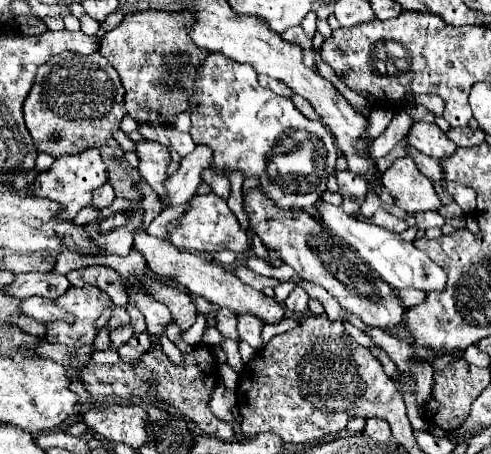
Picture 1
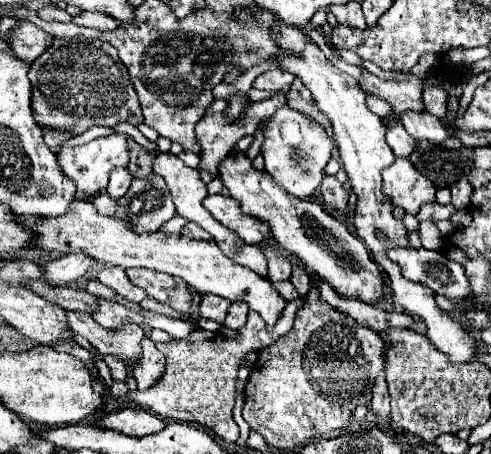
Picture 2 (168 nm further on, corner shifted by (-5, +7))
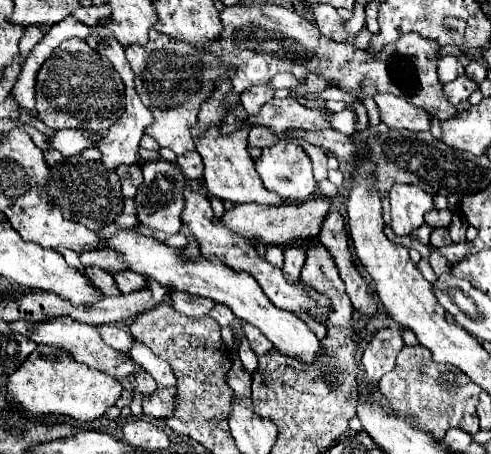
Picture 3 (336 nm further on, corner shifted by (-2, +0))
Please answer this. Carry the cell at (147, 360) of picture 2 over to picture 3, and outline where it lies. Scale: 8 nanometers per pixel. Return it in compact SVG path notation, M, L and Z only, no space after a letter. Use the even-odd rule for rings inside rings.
M158 388L152 396L144 396L144 402L142 402L144 414L154 420L166 420L168 412L172 412L172 408L176 404L174 400L176 400L174 388L168 388L168 390Z

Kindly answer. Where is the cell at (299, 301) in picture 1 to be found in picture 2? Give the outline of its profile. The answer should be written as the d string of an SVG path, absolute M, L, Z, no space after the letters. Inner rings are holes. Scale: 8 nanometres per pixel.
M295 265L293 275L291 275L291 283L299 291L299 295L307 295L311 289L311 275L301 265Z

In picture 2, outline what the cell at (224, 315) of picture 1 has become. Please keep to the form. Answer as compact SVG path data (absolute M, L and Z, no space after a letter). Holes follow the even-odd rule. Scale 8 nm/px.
M203 295L201 297L201 303L199 303L199 315L201 317L207 317L207 319L213 319L217 323L225 323L225 317L227 317L227 309L229 309L231 301L223 299L223 297L217 297L217 295Z

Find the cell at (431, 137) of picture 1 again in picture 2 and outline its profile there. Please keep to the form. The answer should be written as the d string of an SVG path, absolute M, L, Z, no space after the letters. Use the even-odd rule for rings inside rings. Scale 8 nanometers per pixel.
M405 111L401 115L401 125L407 129L407 133L415 139L427 139L427 141L443 141L449 137L445 125L439 121L439 117L431 113L411 113Z

